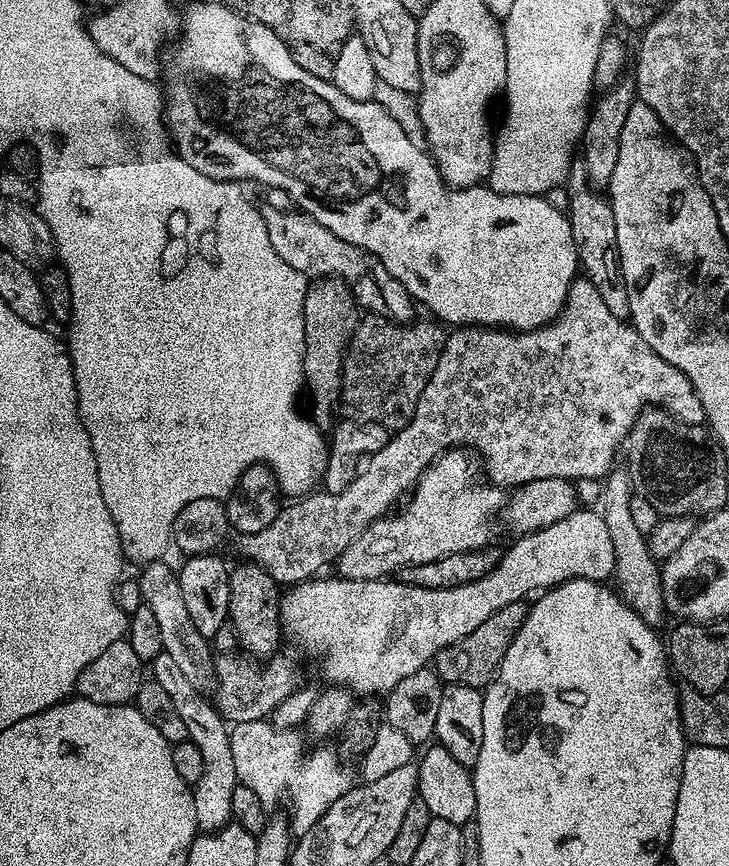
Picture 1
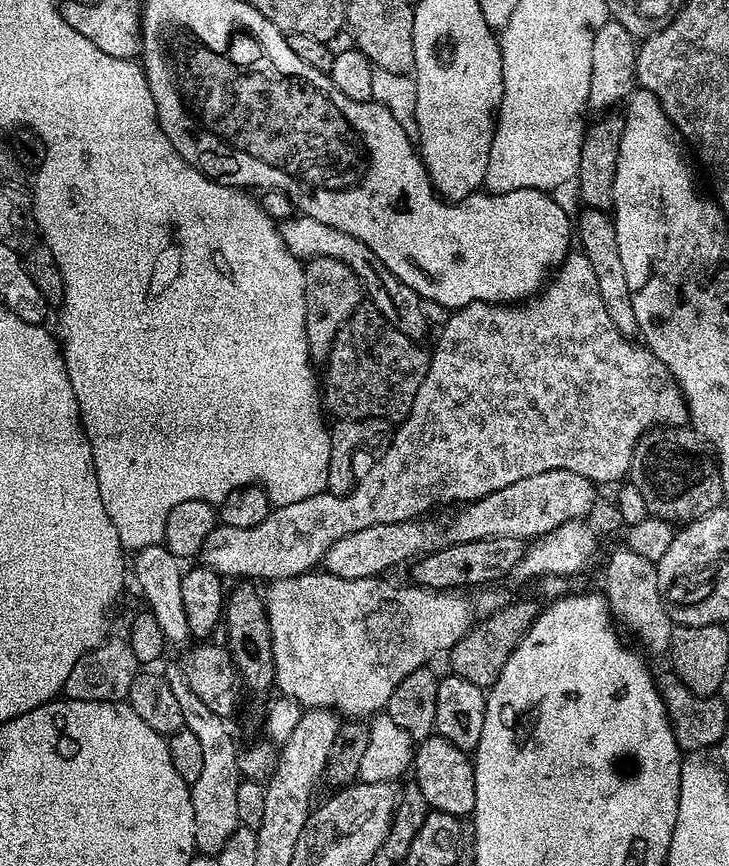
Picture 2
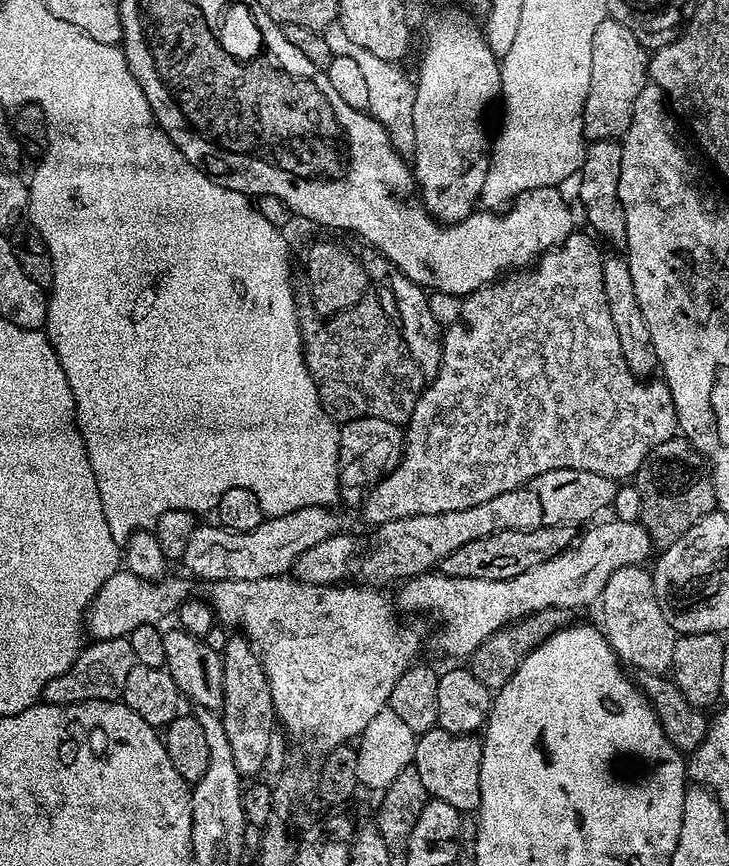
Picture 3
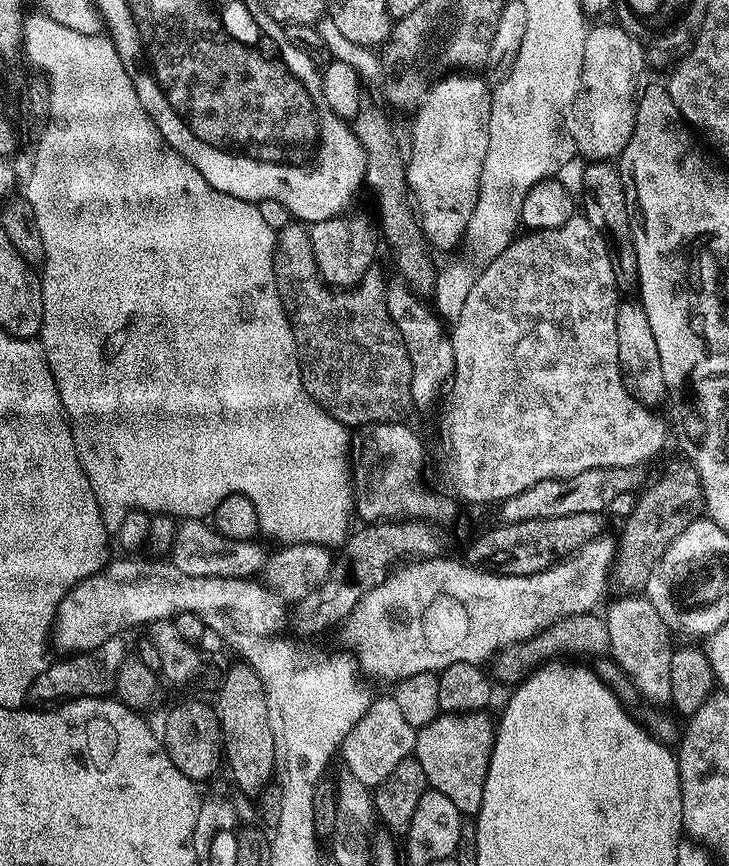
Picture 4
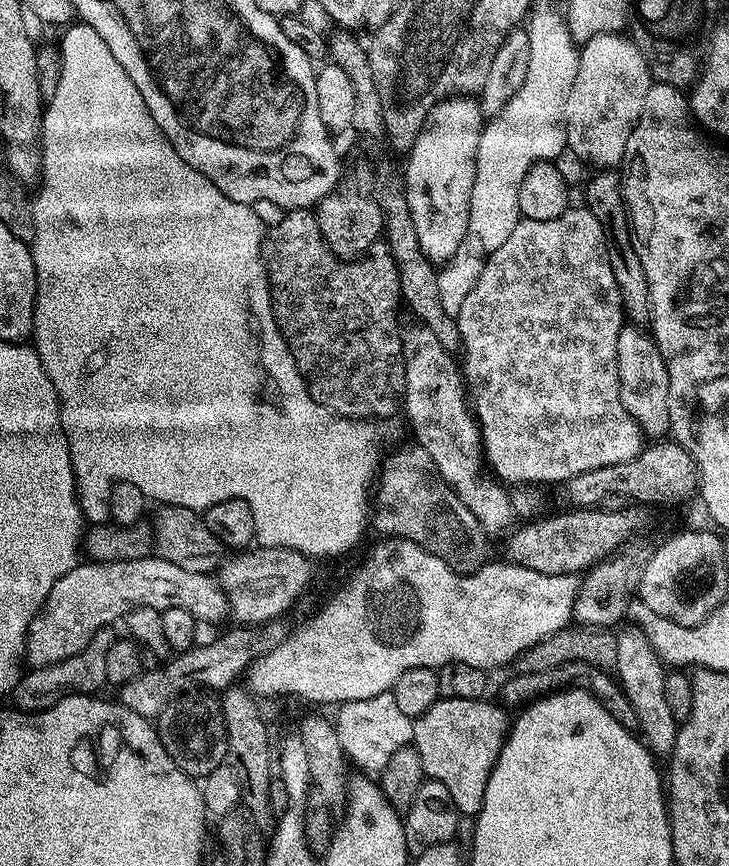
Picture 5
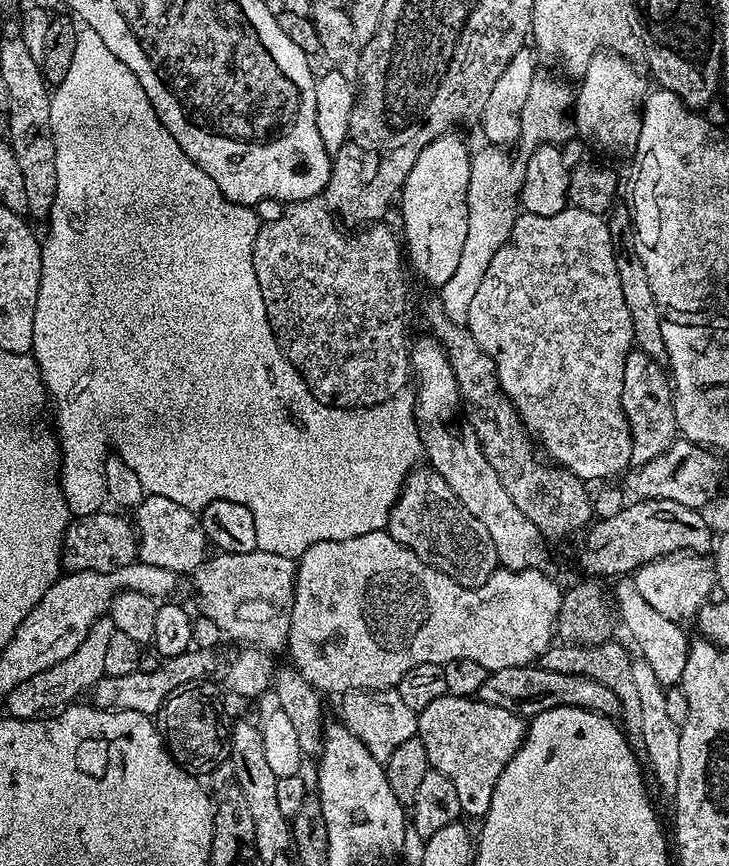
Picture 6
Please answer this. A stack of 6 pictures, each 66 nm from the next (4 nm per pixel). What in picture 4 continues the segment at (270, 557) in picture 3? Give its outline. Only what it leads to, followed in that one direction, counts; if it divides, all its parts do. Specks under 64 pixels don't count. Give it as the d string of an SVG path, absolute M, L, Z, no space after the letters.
M188 518L177 527L170 562L175 568L182 570L182 574L194 574L194 578L217 576L247 580L263 573L269 557L269 553L264 553L263 546L256 540L226 538L211 523L200 518Z

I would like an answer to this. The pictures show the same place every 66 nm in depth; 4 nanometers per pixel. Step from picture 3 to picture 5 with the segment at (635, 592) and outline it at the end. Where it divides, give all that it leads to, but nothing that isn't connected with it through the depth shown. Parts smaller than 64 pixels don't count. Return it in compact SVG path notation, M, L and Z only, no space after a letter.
M628 626L624 633L617 635L617 642L618 658L614 672L633 706L633 717L640 719L639 735L649 752L660 758L667 757L676 745L678 722L670 714L670 706L666 706L666 668L639 627Z

